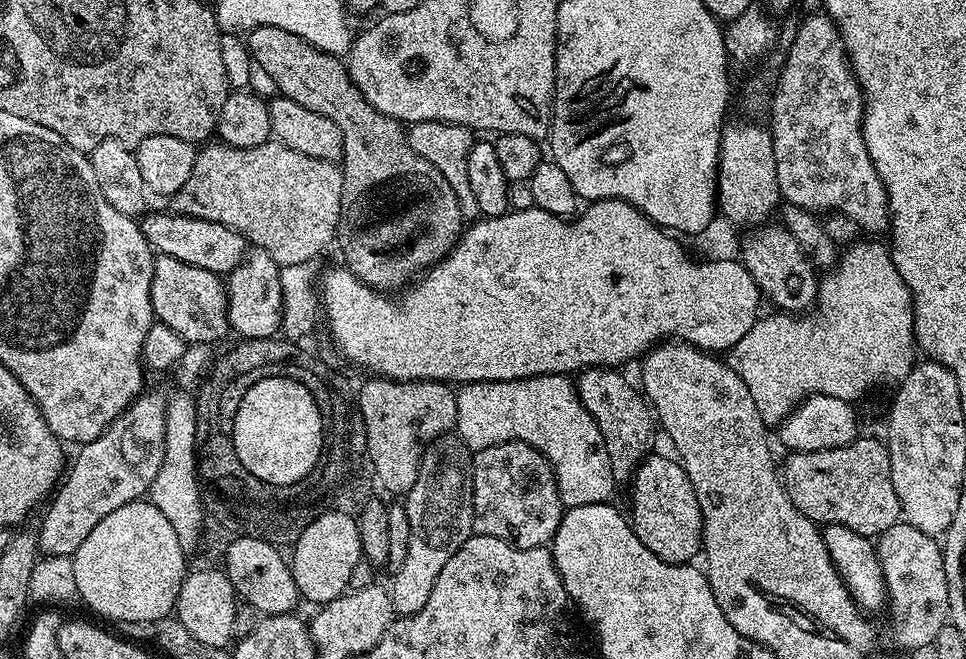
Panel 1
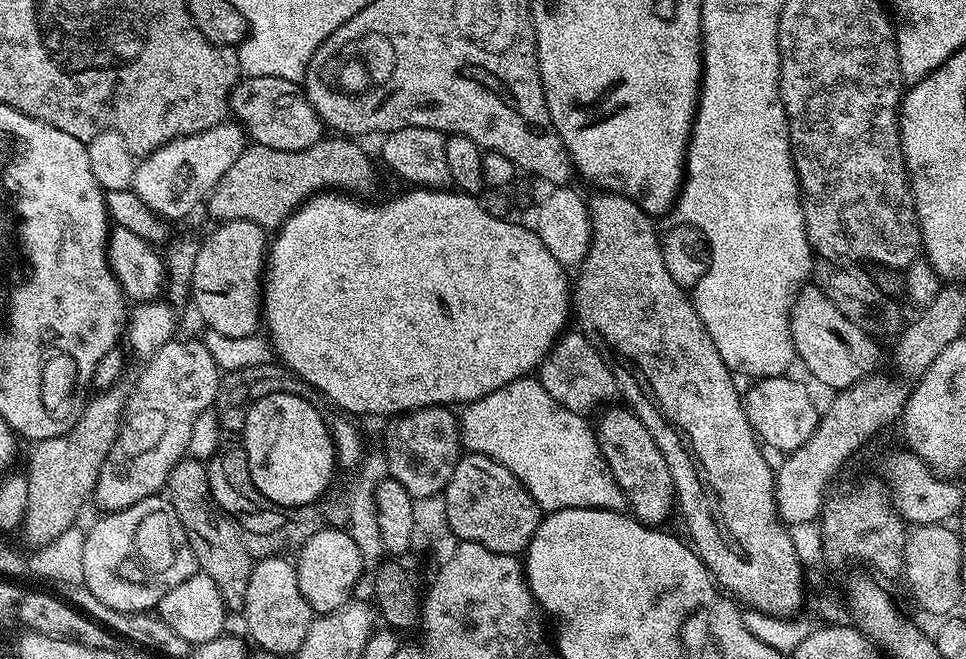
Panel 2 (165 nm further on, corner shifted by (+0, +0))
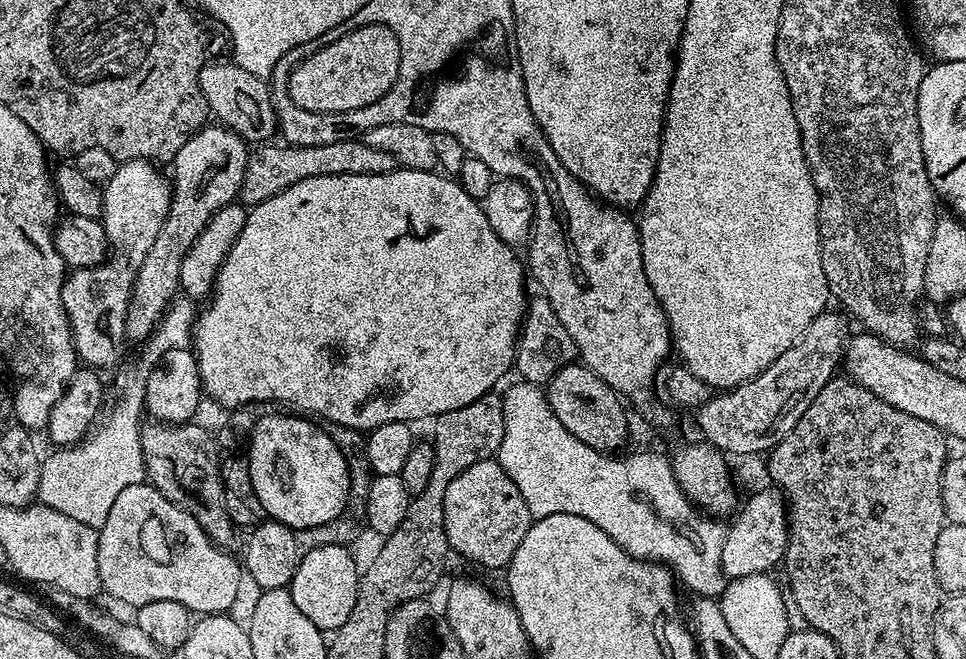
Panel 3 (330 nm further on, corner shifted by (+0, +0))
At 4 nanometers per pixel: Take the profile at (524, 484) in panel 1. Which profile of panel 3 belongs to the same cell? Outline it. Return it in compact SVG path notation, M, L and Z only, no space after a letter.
M499 459L479 460L474 466L466 466L446 486L444 521L449 549L484 568L507 569L533 519L530 510L526 510L526 502L522 502L522 494L518 494L518 486L510 482L510 474L502 470Z

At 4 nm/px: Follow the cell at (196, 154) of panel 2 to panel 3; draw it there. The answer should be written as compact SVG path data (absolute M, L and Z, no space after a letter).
M126 160L117 163L114 178L103 185L104 215L110 255L103 264L93 268L69 271L64 278L64 309L72 327L72 338L77 357L84 360L89 369L115 369L120 351L126 345L124 326L128 302L132 297L132 283L136 281L146 253L154 246L162 222L166 222L168 207L172 201L172 189L167 175L164 176L151 160Z

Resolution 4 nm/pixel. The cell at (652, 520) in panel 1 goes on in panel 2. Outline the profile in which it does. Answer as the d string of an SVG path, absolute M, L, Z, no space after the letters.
M608 406L599 413L600 421L595 421L596 441L602 450L602 458L610 466L614 474L614 482L624 491L624 499L631 515L641 524L649 526L663 525L663 520L674 512L676 487L672 485L670 466L666 466L666 458L662 450L658 450L658 442L646 430L631 407L616 408Z

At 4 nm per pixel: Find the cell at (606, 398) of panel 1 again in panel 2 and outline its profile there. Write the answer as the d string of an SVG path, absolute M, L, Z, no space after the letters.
M579 330L565 331L552 345L544 361L540 363L538 379L542 390L546 390L546 394L550 394L554 402L558 402L558 406L566 406L566 410L571 412L595 413L611 405L615 401L612 399L617 399L618 396L612 365Z

